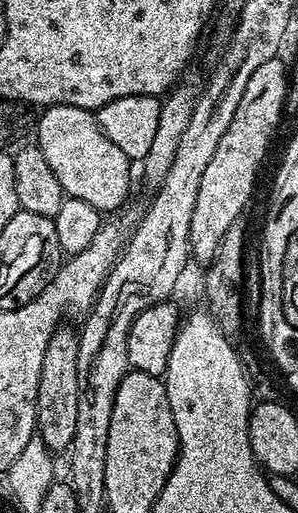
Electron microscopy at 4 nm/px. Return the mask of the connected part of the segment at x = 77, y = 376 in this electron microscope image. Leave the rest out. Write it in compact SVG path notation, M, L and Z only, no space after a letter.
M58 327L57 332L47 344L47 352L43 356L41 375L37 385L37 426L43 444L52 451L68 451L75 436L75 412L83 381L83 367L80 364L80 337L67 328Z

